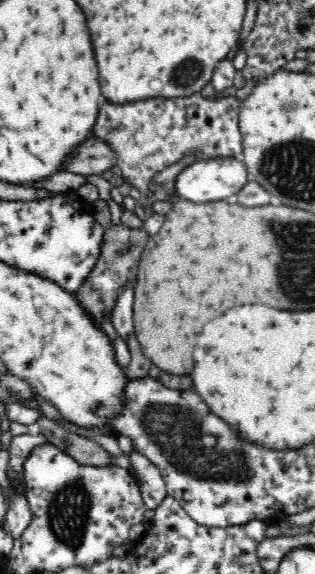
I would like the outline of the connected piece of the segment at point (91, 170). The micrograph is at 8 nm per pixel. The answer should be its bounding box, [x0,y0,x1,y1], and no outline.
[61,137,115,176]

